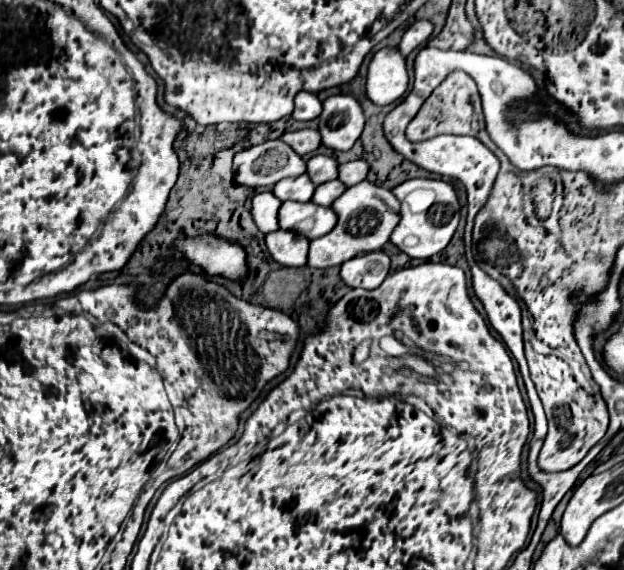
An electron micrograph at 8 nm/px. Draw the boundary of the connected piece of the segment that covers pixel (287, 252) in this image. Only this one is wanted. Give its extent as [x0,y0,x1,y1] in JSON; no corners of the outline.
[266,230,308,266]

